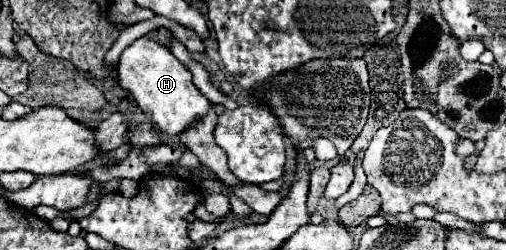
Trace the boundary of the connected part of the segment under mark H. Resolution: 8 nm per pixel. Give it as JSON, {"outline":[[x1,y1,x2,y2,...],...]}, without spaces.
{"outline":[[146,35,124,49,118,61,118,77,120,85,134,95,136,103,150,119,154,129,170,141,176,141,196,121,204,119,212,105,208,97,202,95,192,83,192,73,166,47,148,39]]}

